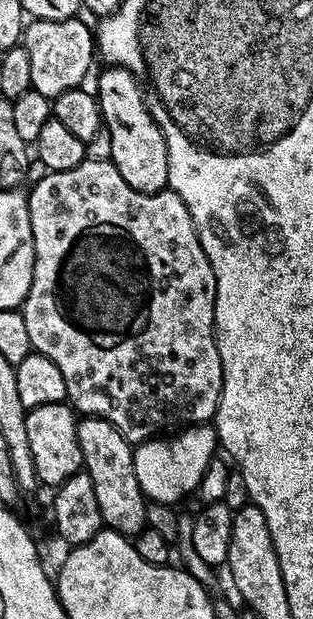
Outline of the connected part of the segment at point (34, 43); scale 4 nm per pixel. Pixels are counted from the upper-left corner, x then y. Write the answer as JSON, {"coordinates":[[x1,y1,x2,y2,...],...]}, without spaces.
{"coordinates":[[80,18,62,21,33,19,23,29,22,46,30,54,31,91,49,98,81,87,92,68,94,32,91,27,88,29]]}

